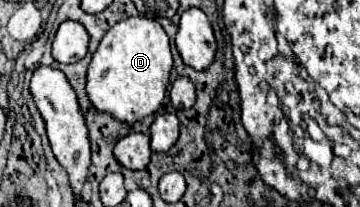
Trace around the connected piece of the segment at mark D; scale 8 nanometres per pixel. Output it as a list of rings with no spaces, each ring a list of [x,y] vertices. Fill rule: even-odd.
[[[134,16],[116,22],[106,32],[88,66],[84,90],[94,110],[110,114],[118,122],[130,124],[156,114],[166,96],[170,70],[170,42],[162,26],[156,20]]]

